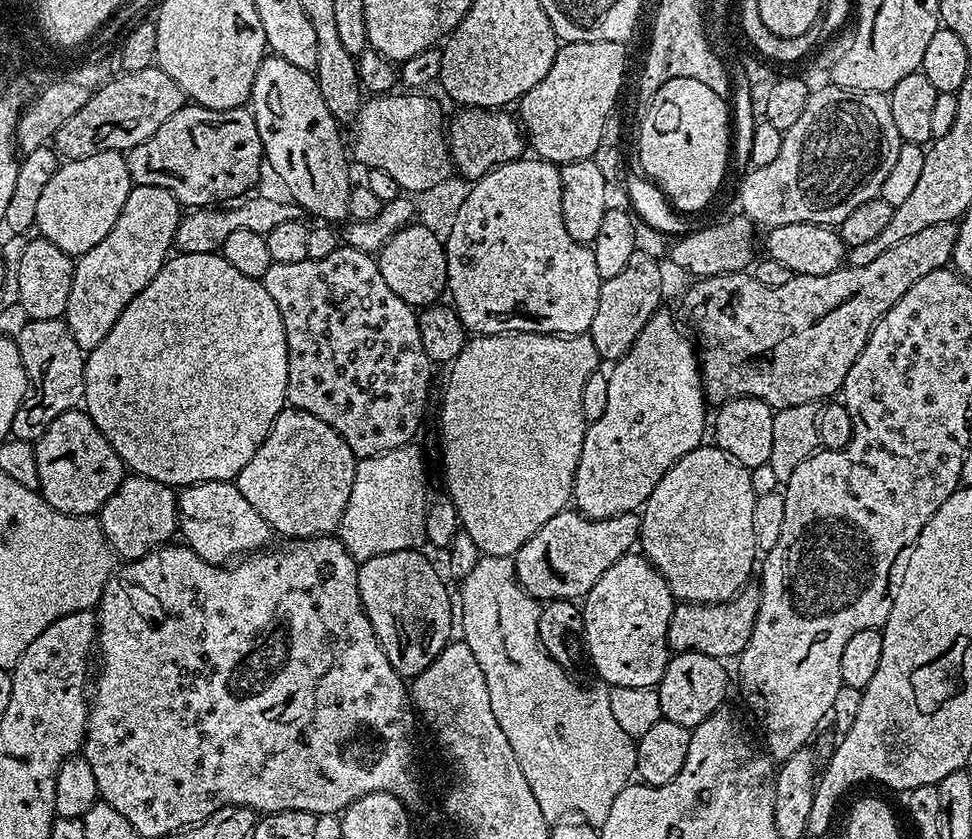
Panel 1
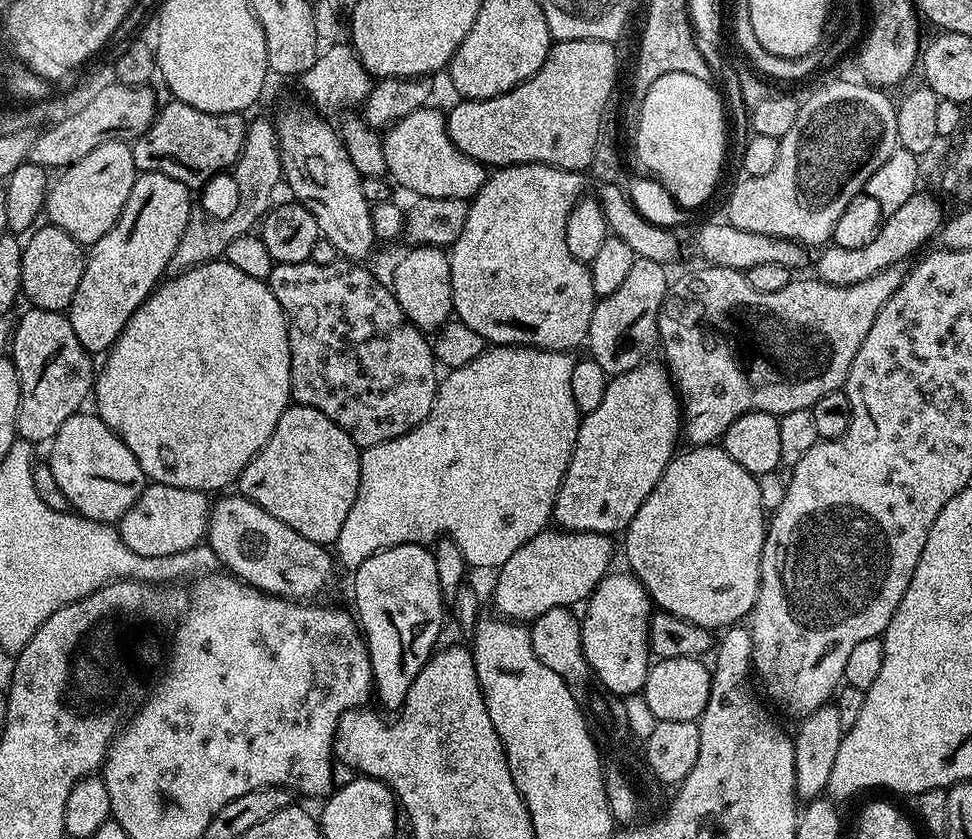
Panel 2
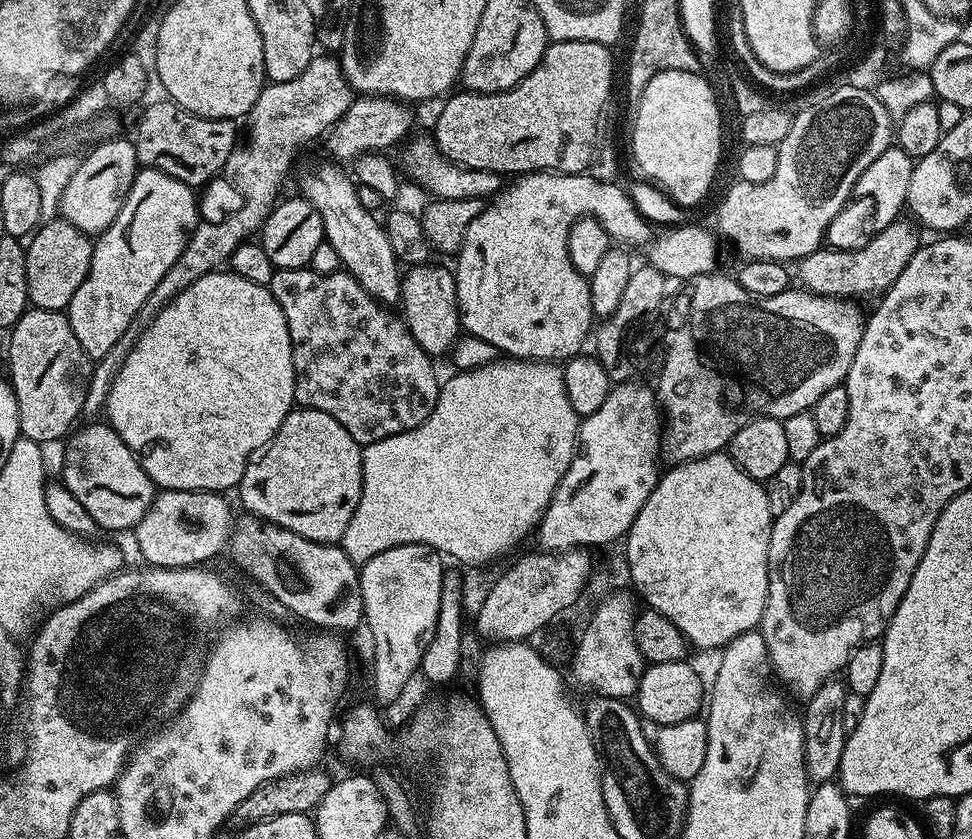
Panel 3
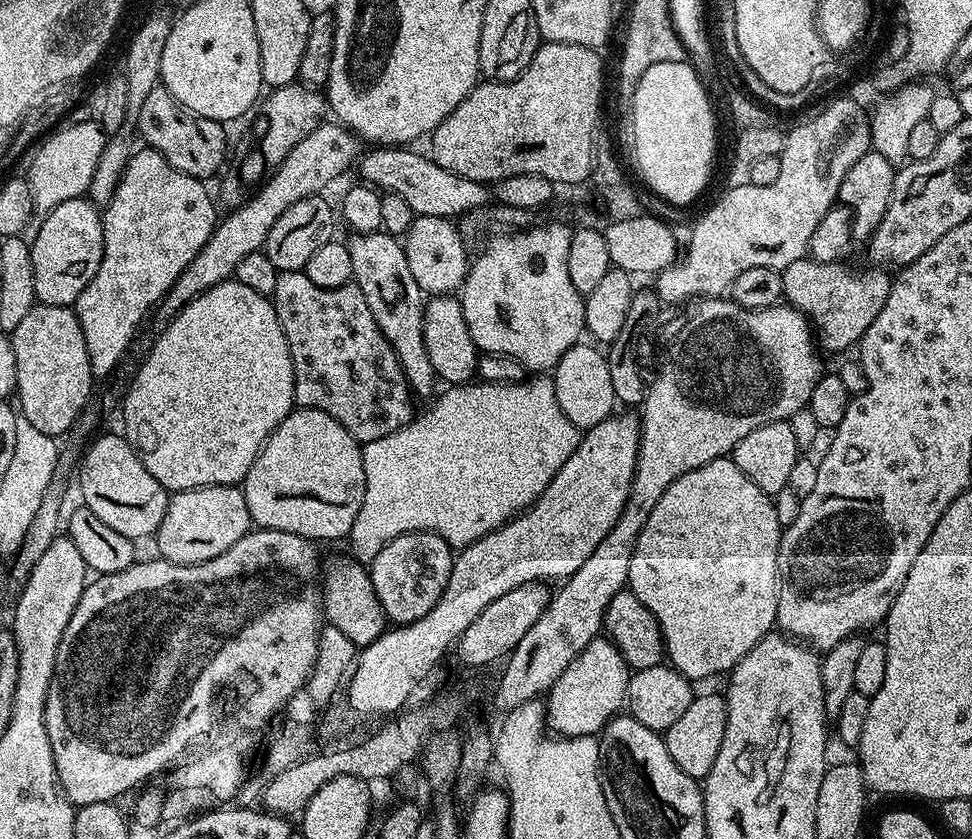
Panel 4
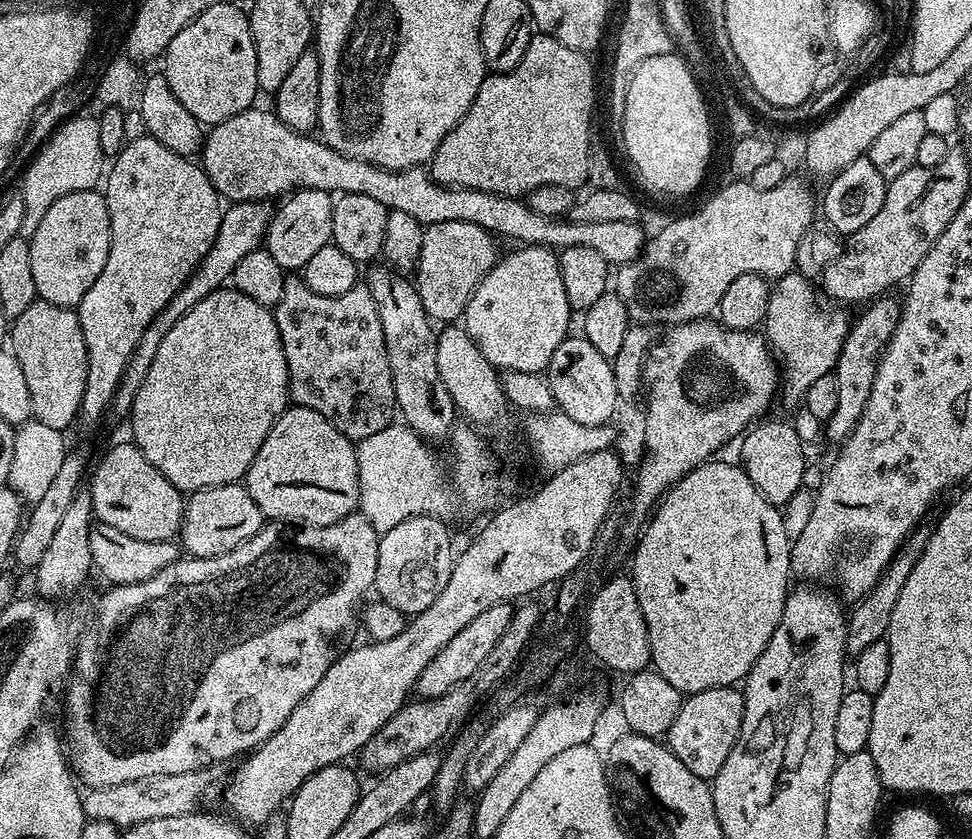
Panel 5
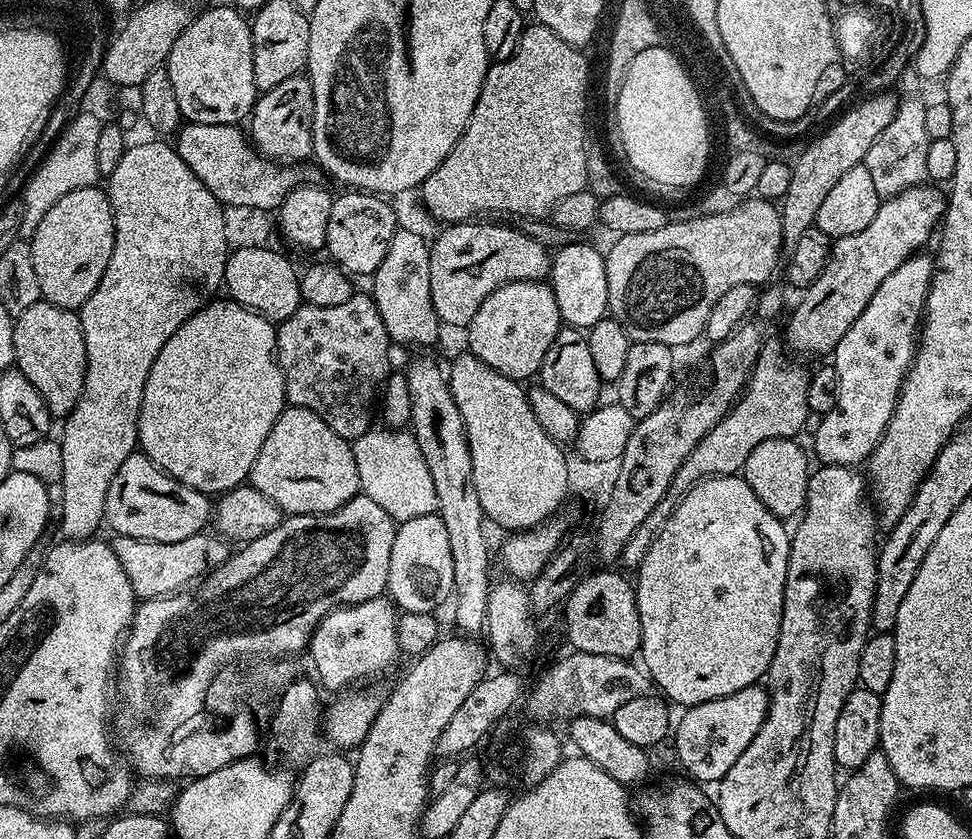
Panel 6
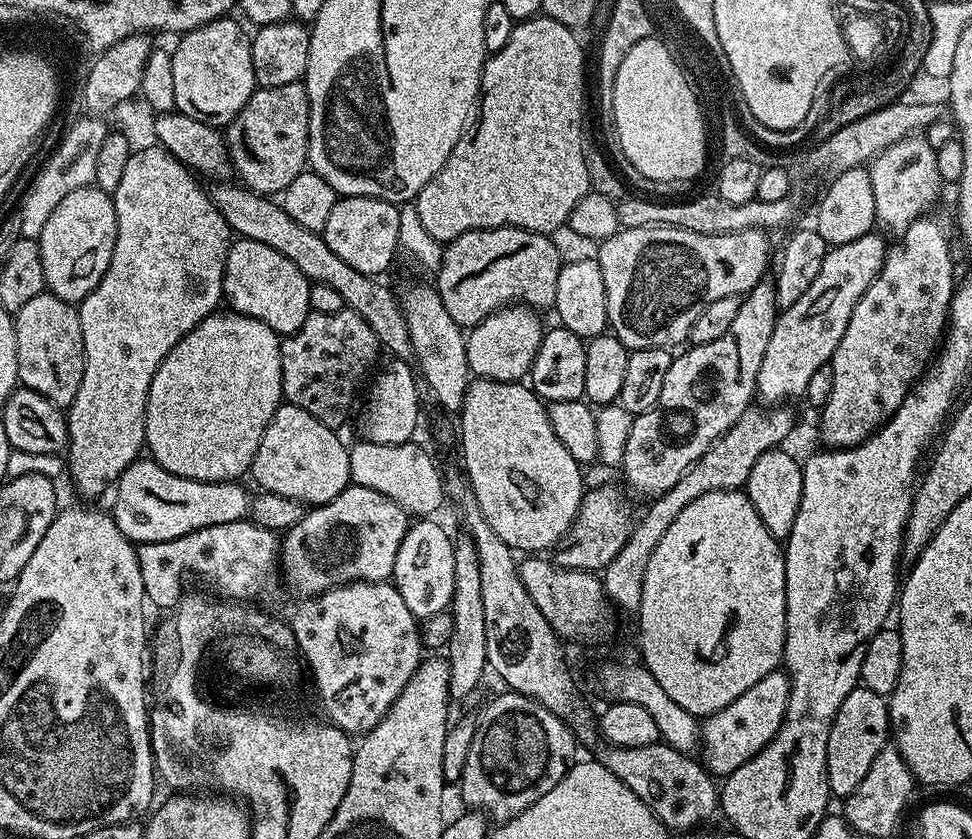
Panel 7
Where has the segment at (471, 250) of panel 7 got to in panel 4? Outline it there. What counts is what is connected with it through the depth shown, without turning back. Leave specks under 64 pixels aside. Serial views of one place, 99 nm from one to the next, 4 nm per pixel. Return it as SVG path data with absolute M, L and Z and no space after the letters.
M416 216L402 237L410 274L414 274L414 282L418 282L421 292L429 297L455 293L468 277L468 248L452 224L455 223L447 216Z

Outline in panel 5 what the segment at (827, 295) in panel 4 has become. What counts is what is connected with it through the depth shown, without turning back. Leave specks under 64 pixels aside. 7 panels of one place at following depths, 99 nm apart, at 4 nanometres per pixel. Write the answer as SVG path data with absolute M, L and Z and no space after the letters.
M795 270L779 277L772 284L770 303L766 306L766 318L762 325L763 335L766 337L768 347L774 353L777 361L782 365L782 400L788 404L799 405L804 399L806 390L816 379L823 376L833 375L838 358L842 354L842 346L848 337L850 327L850 316L848 320L847 311L837 310L827 303L819 304L816 301L816 292L811 288L809 277Z

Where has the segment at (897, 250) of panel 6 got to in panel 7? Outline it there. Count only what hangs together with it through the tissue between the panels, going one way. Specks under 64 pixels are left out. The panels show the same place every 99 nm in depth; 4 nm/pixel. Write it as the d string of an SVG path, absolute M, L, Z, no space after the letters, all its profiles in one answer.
M873 230L862 238L854 238L854 242L829 247L814 282L806 286L806 294L777 315L774 334L770 334L770 343L766 345L766 354L762 354L762 366L758 366L756 379L756 396L764 399L761 401L765 405L780 406L792 402L788 400L795 396L803 397L806 382L810 382L814 370L831 361L842 334L846 334L858 298L866 294L870 282L876 279L884 265L889 245L884 244L879 234Z

